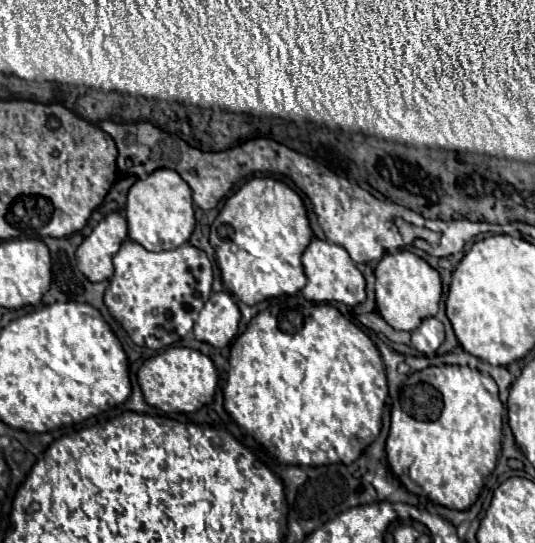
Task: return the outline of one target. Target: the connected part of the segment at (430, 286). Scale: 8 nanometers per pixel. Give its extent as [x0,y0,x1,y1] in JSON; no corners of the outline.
[376,251,442,331]

